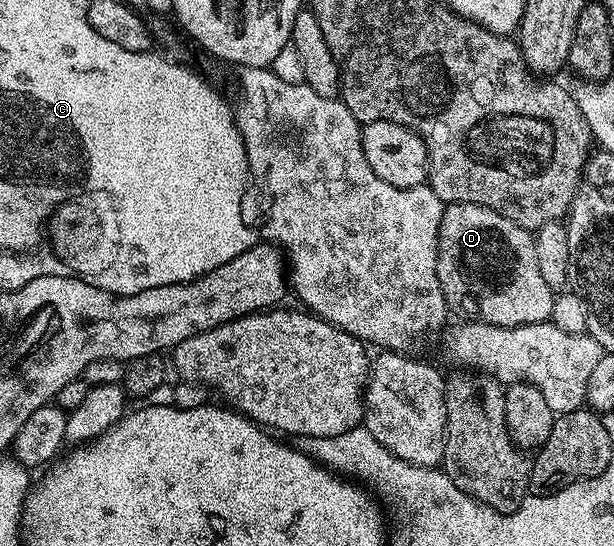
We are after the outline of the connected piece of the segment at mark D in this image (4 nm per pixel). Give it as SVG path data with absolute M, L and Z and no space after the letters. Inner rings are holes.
M455 201L443 208L438 232L438 278L447 306L453 312L455 309L456 312L463 313L463 318L500 327L541 325L550 321L556 293L540 276L540 263L536 263L531 230L521 229L519 225L512 223L512 219L500 215L495 209L463 201ZM468 285L502 285L502 289L492 289L478 299L468 299Z

